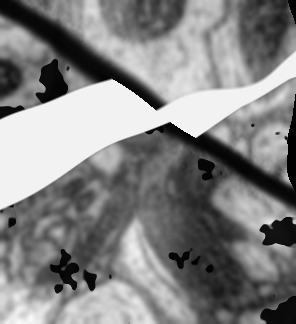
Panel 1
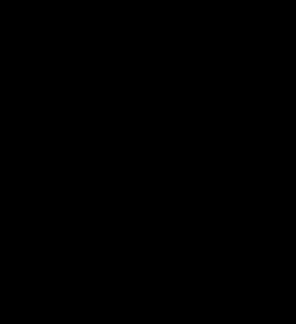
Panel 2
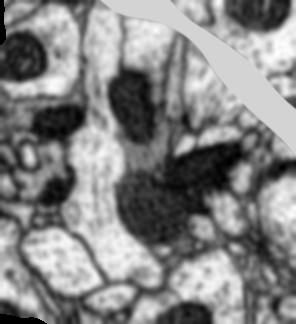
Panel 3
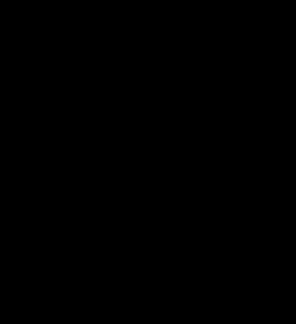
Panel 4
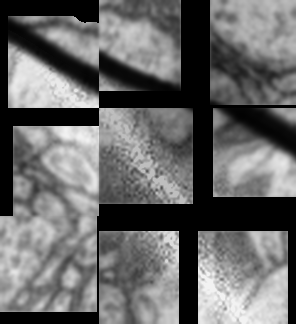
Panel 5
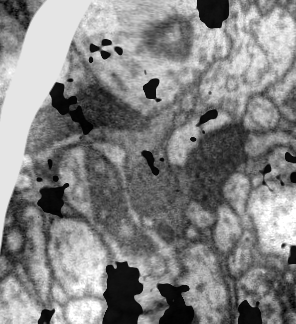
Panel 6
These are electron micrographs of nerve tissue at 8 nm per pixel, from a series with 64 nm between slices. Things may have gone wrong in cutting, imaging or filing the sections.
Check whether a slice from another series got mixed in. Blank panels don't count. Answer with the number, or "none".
none

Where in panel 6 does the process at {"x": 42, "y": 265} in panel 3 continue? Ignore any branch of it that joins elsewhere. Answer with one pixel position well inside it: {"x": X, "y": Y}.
{"x": 76, "y": 257}

